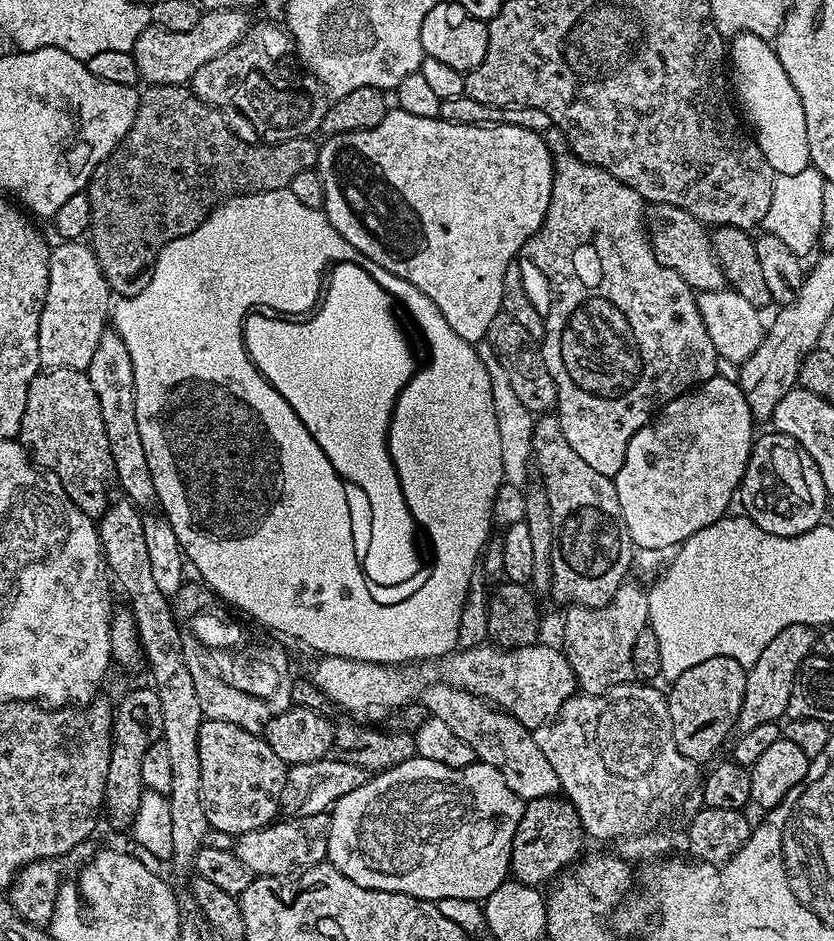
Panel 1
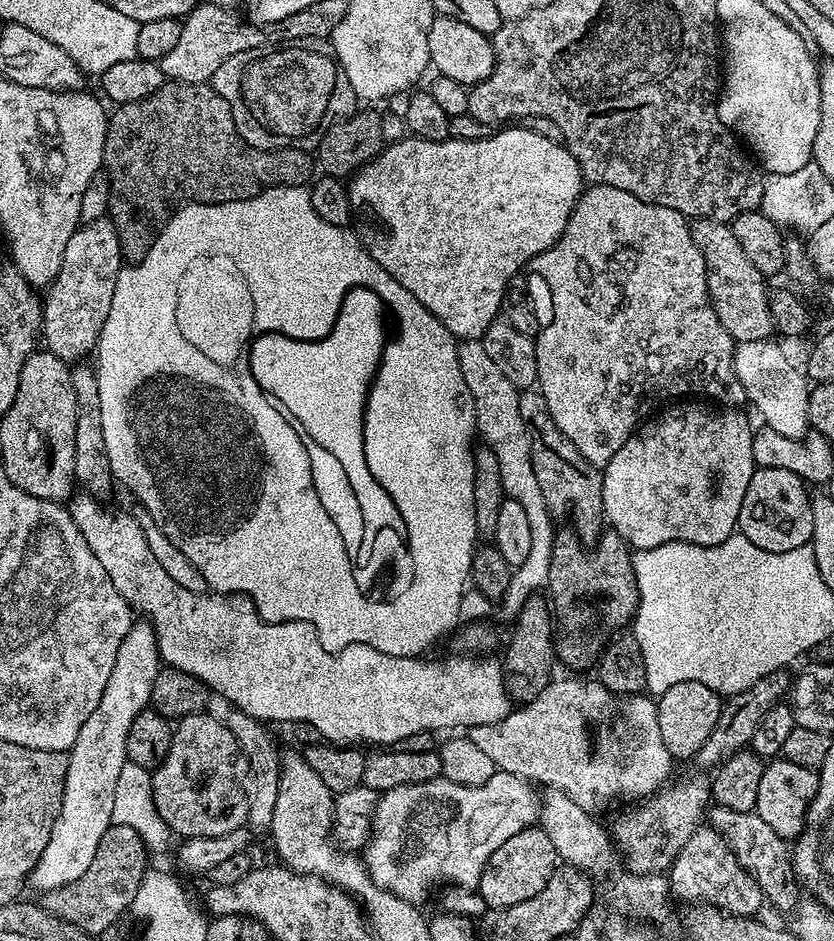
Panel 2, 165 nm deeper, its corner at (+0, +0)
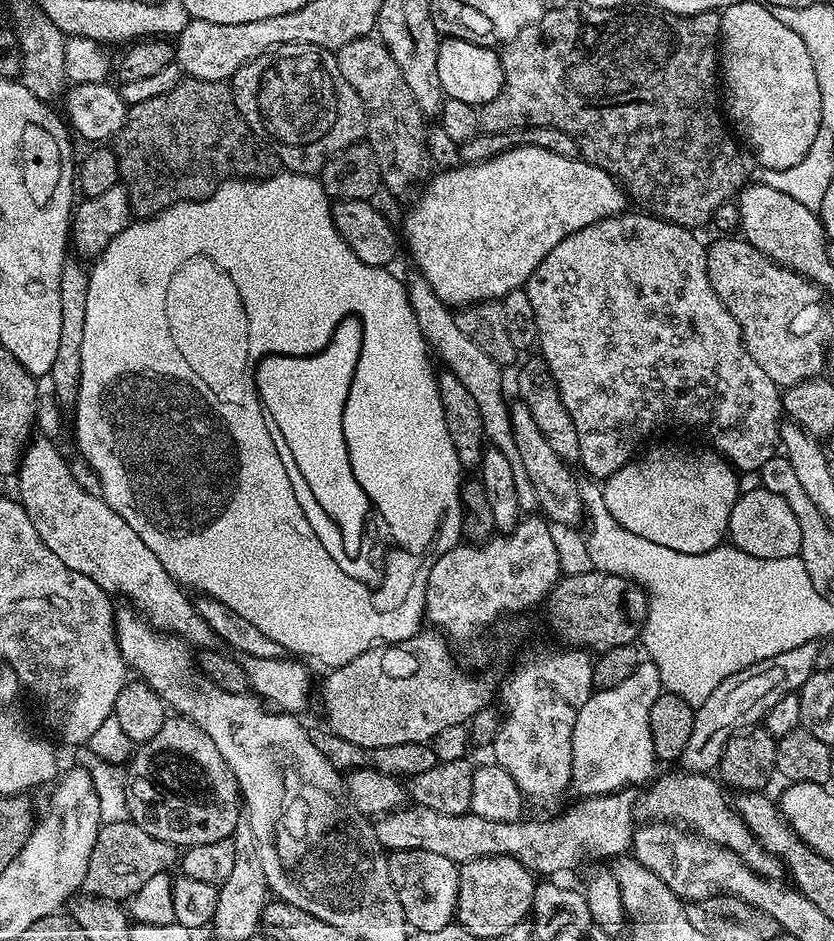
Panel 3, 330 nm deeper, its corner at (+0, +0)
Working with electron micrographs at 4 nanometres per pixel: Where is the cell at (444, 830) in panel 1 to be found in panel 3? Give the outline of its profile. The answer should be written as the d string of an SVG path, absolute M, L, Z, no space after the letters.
M642 662L618 686L593 691L588 701L578 710L576 729L572 739L572 782L571 791L577 797L608 796L612 792L636 790L647 785L657 775L658 761L650 734L650 706L662 694L658 670L650 662Z

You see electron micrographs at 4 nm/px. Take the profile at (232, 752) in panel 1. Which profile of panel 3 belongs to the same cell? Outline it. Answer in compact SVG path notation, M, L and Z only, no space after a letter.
M176 714L165 719L162 730L133 751L126 773L124 788L128 819L142 826L146 834L154 834L154 838L162 838L183 850L202 846L202 842L227 840L235 833L236 823L242 818L240 787L230 766L226 766L226 758L218 754L218 746L214 746L210 734L185 716Z

